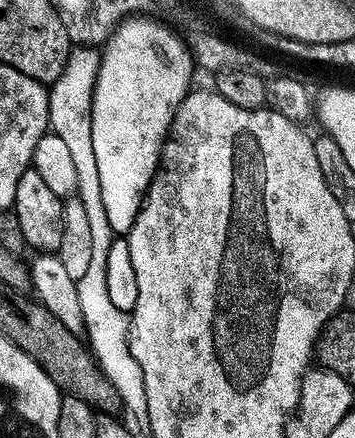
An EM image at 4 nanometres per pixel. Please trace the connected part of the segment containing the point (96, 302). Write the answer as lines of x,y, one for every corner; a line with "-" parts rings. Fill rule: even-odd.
78,45
69,51
67,64
49,88
50,131
65,142
73,159
77,180
76,198
83,204
91,227
91,260
82,278
77,279
79,308
83,308
83,331
87,345
102,372
115,386
126,411
139,420
147,419
147,392
143,388
143,368
131,356
129,347
130,315
115,308
107,292
107,258
115,235
107,224
103,209
103,188
99,184
99,167
95,161
95,147
91,139
91,112
95,80
99,76
102,51
94,46

